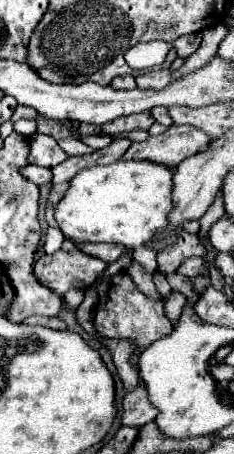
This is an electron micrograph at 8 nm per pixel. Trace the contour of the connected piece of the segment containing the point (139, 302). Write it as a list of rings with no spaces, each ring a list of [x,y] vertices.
[[[116,274],[110,278],[104,278],[98,284],[98,310],[94,316],[94,328],[98,334],[106,338],[132,338],[138,342],[138,346],[144,350],[154,340],[166,336],[172,332],[172,324],[164,316],[162,300],[154,302],[148,300],[130,280],[128,274]]]

